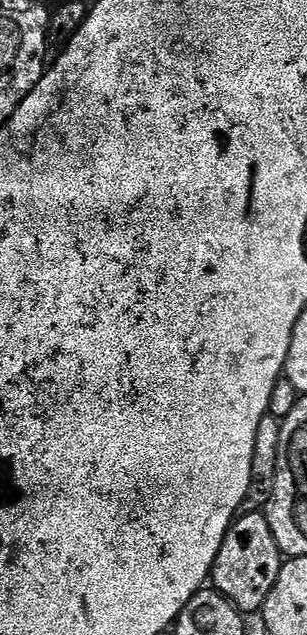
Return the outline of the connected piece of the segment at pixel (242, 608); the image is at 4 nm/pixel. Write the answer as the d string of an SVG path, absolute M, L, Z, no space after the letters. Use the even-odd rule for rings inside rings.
M264 511L245 512L234 519L233 525L223 538L223 546L219 546L219 554L213 563L211 584L216 591L223 593L231 603L243 614L260 613L267 602L267 594L271 594L271 586L279 578L279 570L283 563L283 553L275 542L275 534L271 534L269 517Z

